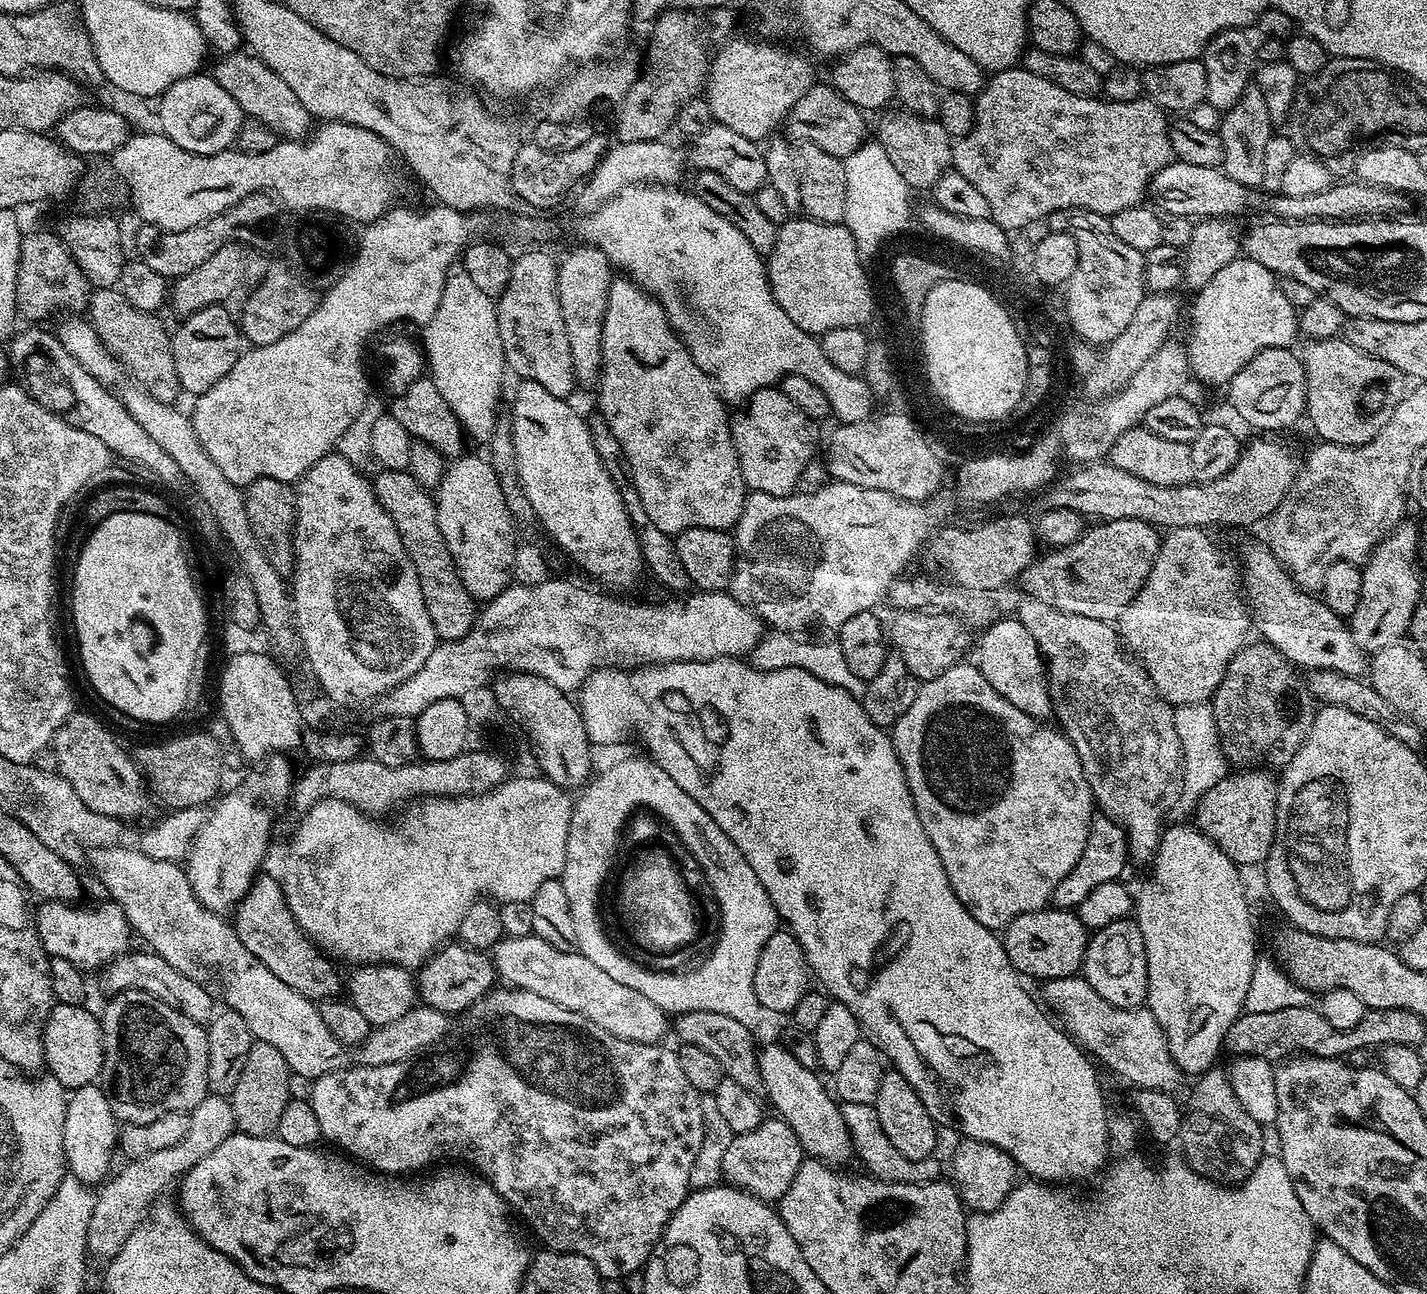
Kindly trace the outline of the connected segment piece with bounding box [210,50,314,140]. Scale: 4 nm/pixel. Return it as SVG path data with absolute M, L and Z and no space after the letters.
M244 50L229 52L221 55L219 59L210 69L210 75L223 90L231 94L234 102L238 102L245 117L257 119L277 137L286 140L302 140L313 131L313 116L306 110L306 106L302 106L302 102L298 102L294 90L290 90L290 86L286 86L286 82L282 82L282 78L278 78L274 70L270 70L270 66Z

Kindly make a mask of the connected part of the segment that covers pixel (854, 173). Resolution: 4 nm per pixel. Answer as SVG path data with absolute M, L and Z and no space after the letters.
M866 142L854 154L843 157L844 169L846 170L846 211L848 220L852 228L855 229L856 238L860 248L864 253L872 252L877 244L880 244L881 236L888 236L889 232L895 232L897 228L904 226L907 215L907 197L905 193L909 186L906 178L898 174L898 169L894 167L894 162L890 162L890 157L886 155L886 150L878 142Z

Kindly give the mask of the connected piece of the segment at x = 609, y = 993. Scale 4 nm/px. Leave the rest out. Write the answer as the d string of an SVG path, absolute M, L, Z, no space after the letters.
M535 934L526 938L514 938L513 936L505 936L495 948L491 949L490 959L496 965L496 974L501 981L504 980L505 985L511 986L513 989L521 992L529 992L530 994L538 994L538 998L547 998L550 1002L555 1002L557 1006L562 1006L566 1010L574 1010L574 1014L582 1014L582 1018L586 1018L590 1022L594 1022L594 1026L602 1026L602 1030L606 1030L606 1034L614 1034L614 1038L622 1038L630 1042L642 1042L643 1044L658 1044L665 1038L664 1035L669 1035L670 1032L670 1016L669 1013L663 1012L658 1006L654 1006L654 1002L650 1002L650 998L646 998L646 994L638 994L638 990L630 990L630 986L625 986L622 982L610 978L610 974L606 974L606 970L601 970L600 967L594 966L594 962L590 962L590 958L586 958L581 952L563 952L550 946L550 942L542 942L542 938L538 938Z

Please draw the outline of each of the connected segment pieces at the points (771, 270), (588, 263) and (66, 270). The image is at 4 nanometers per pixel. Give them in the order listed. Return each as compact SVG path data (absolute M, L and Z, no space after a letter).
M790 218L776 229L774 250L767 253L766 267L778 306L786 310L790 322L811 336L819 338L839 328L864 328L877 311L843 224Z
M579 246L559 261L556 269L558 306L562 306L562 322L566 322L566 338L570 342L570 362L574 362L574 378L581 389L595 389L600 382L602 366L602 326L606 298L614 279L612 263L602 250Z
M55 231L23 233L18 258L16 279L16 307L19 315L28 322L44 322L47 316L59 314L80 314L88 307L88 300L94 289L88 283L86 274L74 262L70 250L61 242Z

